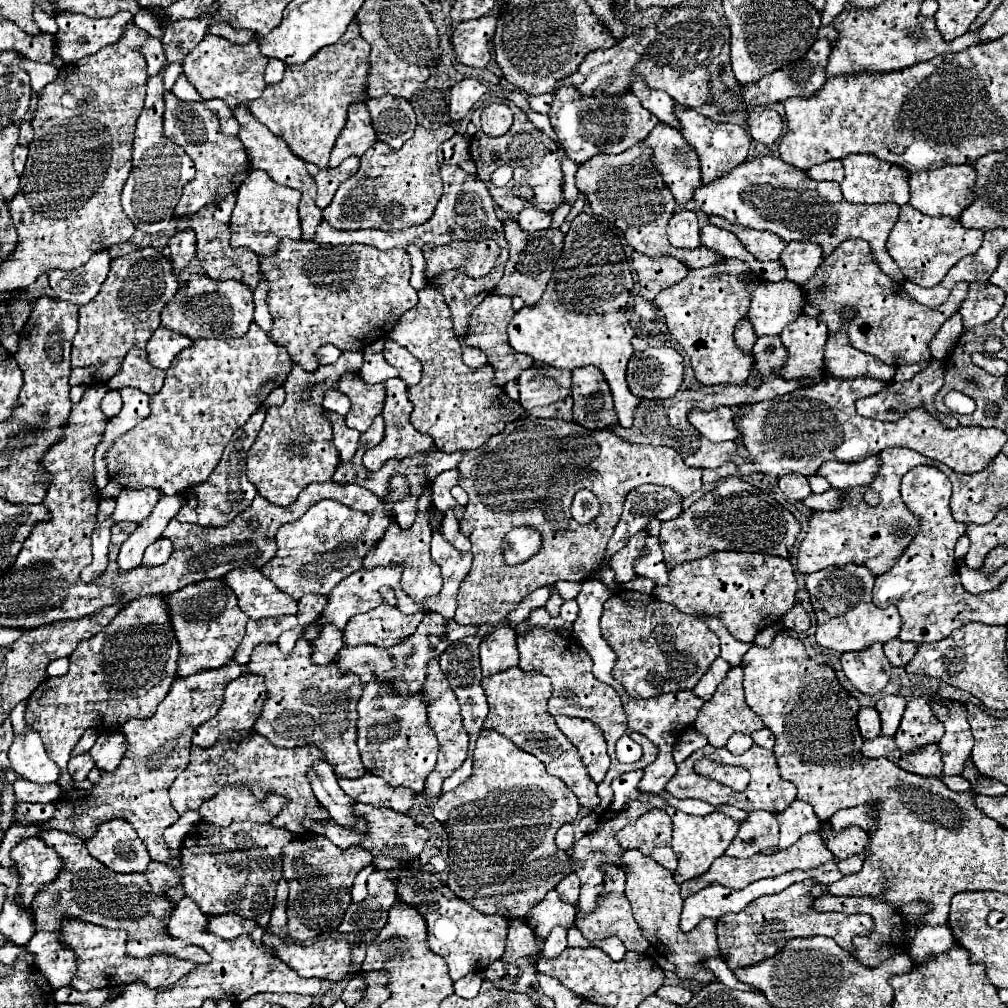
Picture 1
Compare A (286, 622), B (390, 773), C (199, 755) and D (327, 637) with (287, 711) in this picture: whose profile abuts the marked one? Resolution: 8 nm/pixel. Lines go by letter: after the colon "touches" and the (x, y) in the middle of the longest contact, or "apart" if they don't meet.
A: touches (255, 646)
B: touches (357, 730)
C: touches (288, 748)
D: touches (316, 662)

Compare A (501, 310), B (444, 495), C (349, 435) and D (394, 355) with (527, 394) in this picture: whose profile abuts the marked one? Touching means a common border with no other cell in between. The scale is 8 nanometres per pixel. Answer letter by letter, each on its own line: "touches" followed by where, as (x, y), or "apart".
A: touches (523, 370)
B: apart
C: apart
D: apart

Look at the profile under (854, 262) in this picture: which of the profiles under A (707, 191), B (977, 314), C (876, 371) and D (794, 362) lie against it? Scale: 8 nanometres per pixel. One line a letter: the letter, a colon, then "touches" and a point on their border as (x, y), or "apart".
A: touches (871, 255)
B: touches (964, 298)
C: touches (862, 351)
D: touches (824, 323)

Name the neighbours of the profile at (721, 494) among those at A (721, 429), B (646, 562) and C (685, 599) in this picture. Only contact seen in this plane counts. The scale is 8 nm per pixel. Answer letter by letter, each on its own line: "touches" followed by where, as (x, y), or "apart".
A: apart
B: touches (663, 553)
C: touches (731, 550)

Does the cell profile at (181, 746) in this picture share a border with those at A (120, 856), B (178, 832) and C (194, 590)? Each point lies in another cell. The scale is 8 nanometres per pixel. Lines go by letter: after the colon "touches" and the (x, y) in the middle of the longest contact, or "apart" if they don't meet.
A: touches (131, 826)
B: touches (166, 842)
C: touches (204, 669)

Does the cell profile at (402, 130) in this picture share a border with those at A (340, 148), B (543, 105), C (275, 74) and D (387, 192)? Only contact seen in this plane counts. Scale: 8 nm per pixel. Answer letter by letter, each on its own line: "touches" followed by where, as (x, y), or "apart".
A: touches (371, 121)
B: apart
C: apart
D: touches (402, 144)

